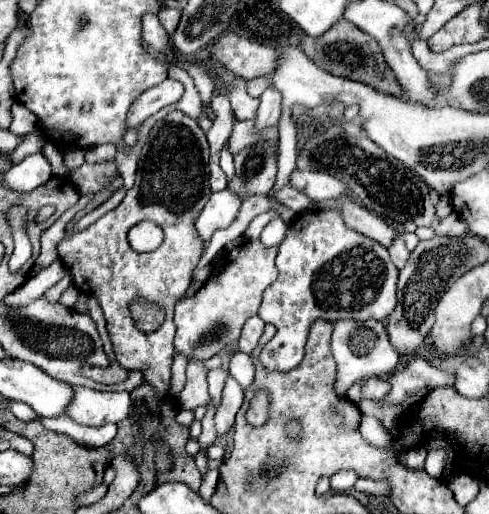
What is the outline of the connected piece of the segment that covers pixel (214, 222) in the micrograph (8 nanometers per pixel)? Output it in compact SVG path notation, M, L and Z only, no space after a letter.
M231 190L213 192L207 206L203 208L201 216L195 222L201 238L209 240L215 230L231 226L239 214L239 206L241 206L241 198Z

